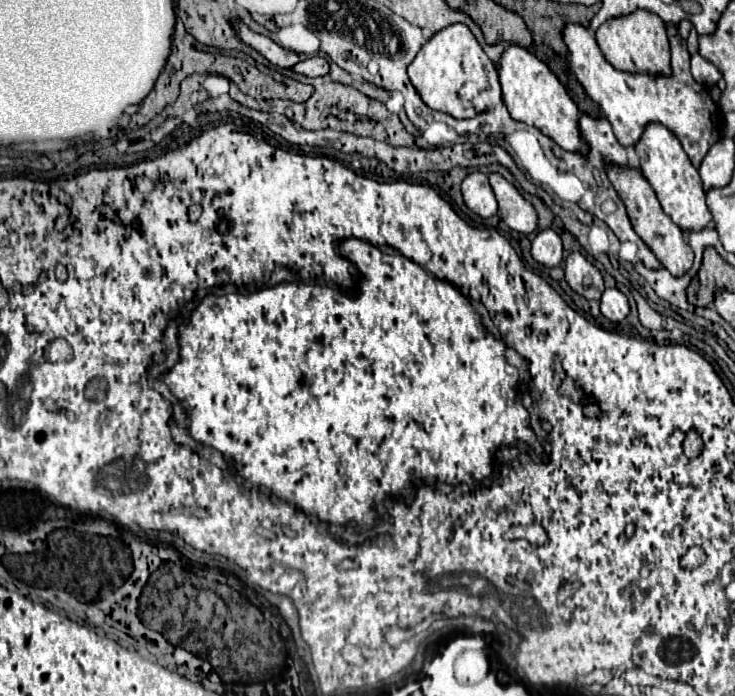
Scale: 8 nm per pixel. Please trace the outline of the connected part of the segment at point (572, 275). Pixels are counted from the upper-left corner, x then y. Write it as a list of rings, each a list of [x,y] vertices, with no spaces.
[[[571,252],[567,256],[565,280],[573,292],[581,294],[587,300],[599,300],[605,290],[601,272],[581,252]]]

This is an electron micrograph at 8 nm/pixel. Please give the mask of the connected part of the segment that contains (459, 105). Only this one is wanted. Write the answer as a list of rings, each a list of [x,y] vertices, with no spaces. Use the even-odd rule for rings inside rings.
[[[451,24],[439,30],[431,40],[427,40],[409,66],[409,80],[415,86],[421,100],[425,100],[425,104],[431,110],[451,114],[453,118],[475,118],[477,114],[489,112],[495,104],[501,102],[501,84],[497,78],[497,66],[487,58],[487,54],[483,52],[483,48],[479,46],[479,42],[465,24]]]

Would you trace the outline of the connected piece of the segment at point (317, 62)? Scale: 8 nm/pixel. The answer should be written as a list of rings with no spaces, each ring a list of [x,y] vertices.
[[[307,58],[307,60],[301,60],[295,68],[293,68],[297,74],[305,74],[309,78],[317,78],[317,76],[325,76],[329,74],[329,64],[325,58]]]

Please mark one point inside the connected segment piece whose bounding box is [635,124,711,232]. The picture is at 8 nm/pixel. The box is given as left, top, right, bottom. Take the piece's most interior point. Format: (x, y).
(676, 182)

